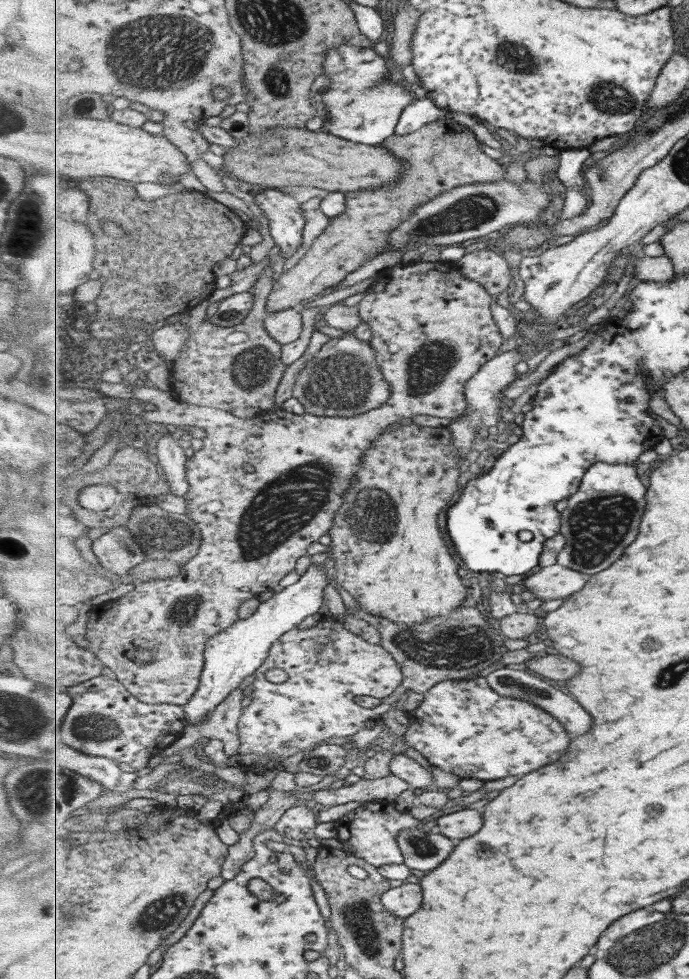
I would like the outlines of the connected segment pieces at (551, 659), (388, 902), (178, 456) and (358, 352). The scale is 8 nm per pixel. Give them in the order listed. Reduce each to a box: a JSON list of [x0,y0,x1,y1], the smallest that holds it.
[[522,655,583,680],[383,880,424,919],[156,432,189,497],[293,332,392,418]]

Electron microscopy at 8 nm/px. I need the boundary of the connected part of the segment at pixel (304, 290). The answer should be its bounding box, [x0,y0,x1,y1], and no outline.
[267,119,505,315]

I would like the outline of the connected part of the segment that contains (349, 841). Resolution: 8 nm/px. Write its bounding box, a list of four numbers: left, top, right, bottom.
[337,799,419,868]

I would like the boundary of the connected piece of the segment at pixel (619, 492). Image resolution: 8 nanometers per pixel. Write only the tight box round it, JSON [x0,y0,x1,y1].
[557,462,648,575]

